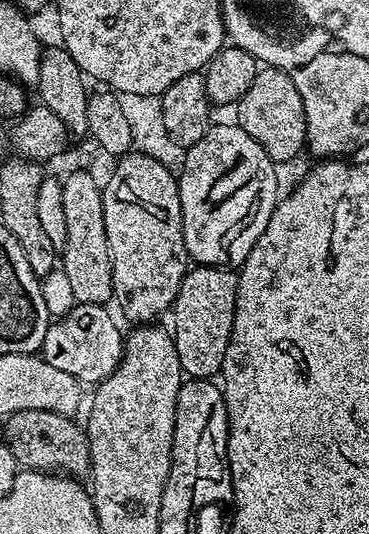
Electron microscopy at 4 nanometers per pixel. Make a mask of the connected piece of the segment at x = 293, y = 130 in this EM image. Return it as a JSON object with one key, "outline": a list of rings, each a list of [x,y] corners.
{"outline":[[[273,66],[257,69],[254,84],[250,84],[250,88],[246,88],[246,96],[235,103],[235,110],[235,121],[251,138],[258,140],[262,148],[266,148],[273,162],[283,164],[298,157],[300,150],[302,154],[308,140],[306,108],[302,108],[302,96],[298,96],[294,80],[290,80],[284,70]]]}

